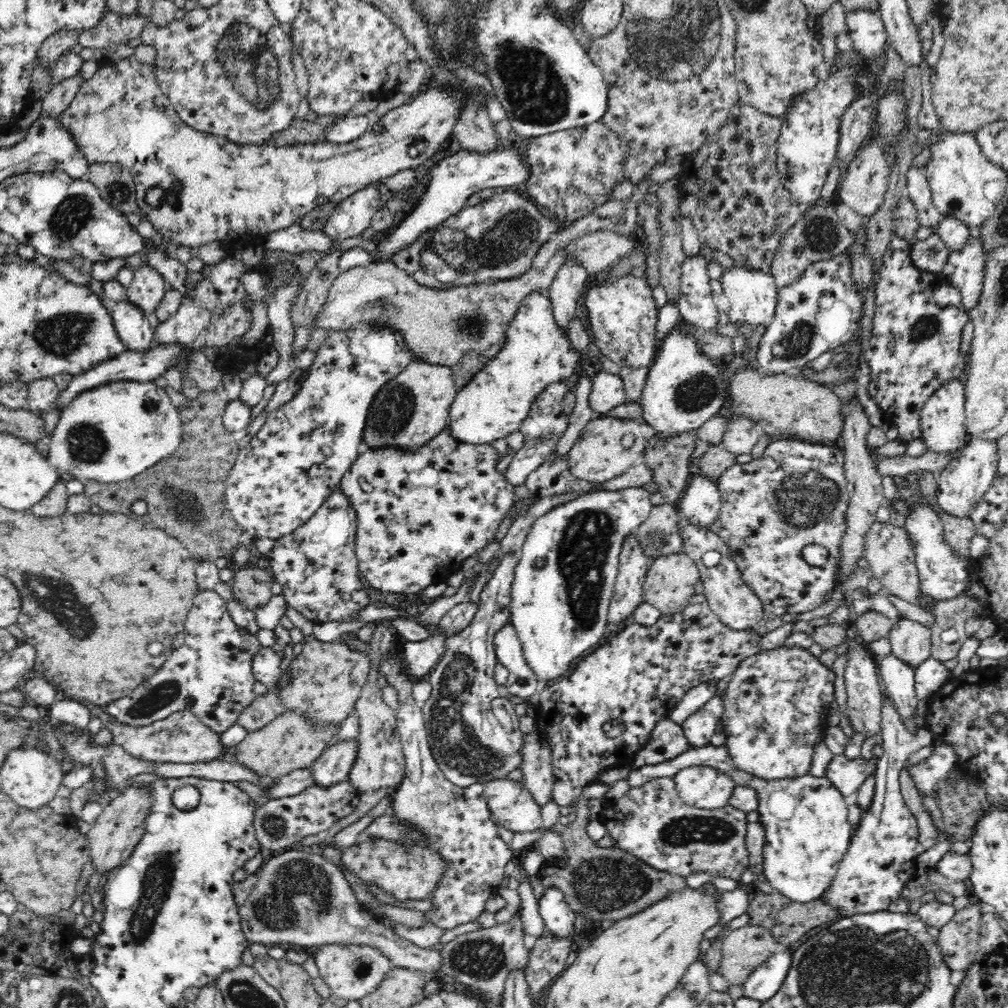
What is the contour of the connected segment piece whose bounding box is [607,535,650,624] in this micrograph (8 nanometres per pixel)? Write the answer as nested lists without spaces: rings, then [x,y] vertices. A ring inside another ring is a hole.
[[[628,536],[619,557],[619,571],[608,606],[608,624],[625,622],[637,606],[645,603],[643,585],[650,568],[636,536]]]

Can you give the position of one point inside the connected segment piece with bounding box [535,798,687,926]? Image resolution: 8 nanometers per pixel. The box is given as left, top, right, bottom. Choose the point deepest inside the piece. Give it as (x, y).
(605, 884)

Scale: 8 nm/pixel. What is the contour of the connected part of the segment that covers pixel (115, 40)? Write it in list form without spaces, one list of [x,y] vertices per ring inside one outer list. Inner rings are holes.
[[[108,10],[106,14],[102,14],[96,26],[80,32],[79,43],[86,48],[110,50],[119,44],[134,44],[148,20],[147,16],[136,11],[132,14],[120,14]]]

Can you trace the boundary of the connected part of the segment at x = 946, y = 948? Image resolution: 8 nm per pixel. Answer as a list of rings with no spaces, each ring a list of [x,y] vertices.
[[[970,902],[939,928],[938,946],[950,970],[967,970],[979,950],[981,916],[986,908]]]

